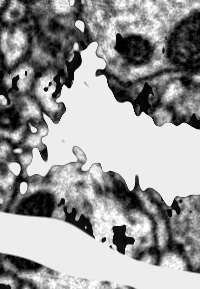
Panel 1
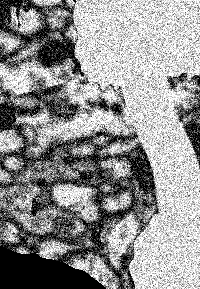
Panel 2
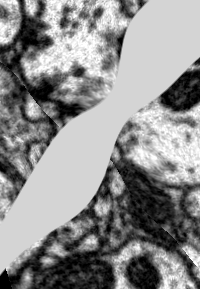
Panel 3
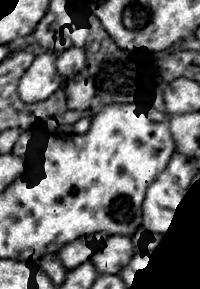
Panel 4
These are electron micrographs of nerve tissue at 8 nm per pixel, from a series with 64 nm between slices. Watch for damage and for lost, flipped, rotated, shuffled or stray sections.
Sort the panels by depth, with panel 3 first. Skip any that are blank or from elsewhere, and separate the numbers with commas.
3, 1, 4, 2

